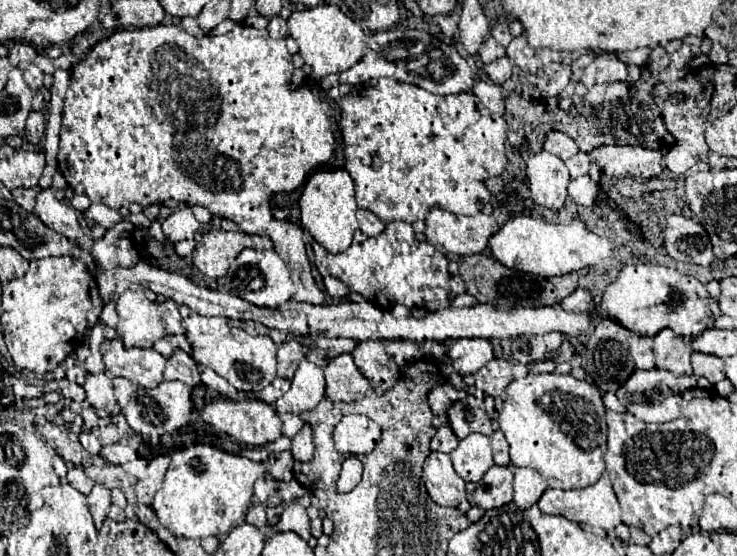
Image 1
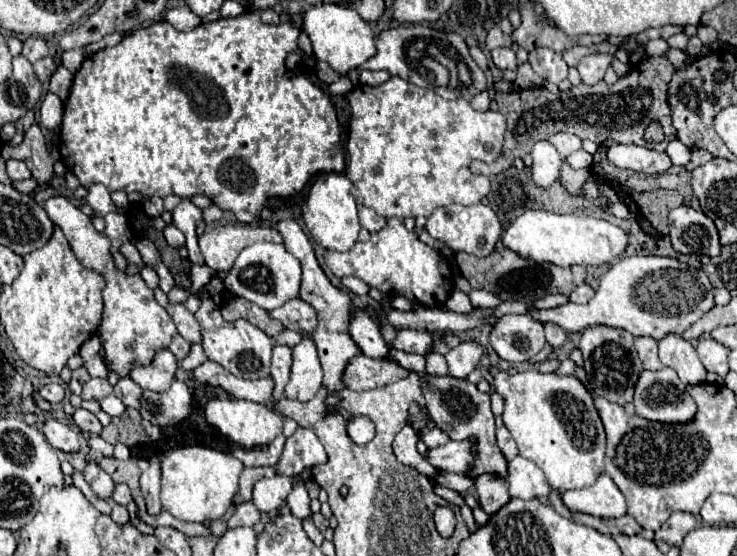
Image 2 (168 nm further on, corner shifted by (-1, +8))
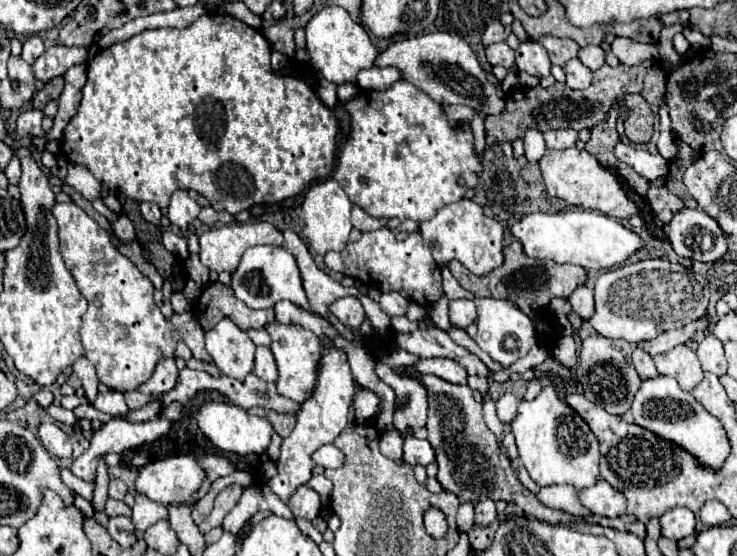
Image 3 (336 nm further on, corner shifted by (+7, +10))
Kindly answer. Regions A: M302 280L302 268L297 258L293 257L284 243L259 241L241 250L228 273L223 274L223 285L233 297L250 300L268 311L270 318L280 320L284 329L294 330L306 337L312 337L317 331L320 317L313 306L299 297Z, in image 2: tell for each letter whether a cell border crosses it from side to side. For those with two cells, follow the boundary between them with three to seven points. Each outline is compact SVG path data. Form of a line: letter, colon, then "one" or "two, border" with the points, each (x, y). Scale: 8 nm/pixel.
A: two, border (298, 297), (288, 299), (281, 305), (268, 311)

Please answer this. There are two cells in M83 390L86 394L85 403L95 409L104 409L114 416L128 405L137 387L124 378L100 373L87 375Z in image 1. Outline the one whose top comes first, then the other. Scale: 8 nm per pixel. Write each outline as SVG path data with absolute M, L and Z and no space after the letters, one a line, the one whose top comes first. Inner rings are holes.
M108 373L87 375L83 390L86 394L85 403L95 409L104 409L114 416L122 412L122 409L116 404L112 379Z
M113 377L112 382L115 390L116 404L123 410L135 394L137 387L131 384L130 381L119 377Z

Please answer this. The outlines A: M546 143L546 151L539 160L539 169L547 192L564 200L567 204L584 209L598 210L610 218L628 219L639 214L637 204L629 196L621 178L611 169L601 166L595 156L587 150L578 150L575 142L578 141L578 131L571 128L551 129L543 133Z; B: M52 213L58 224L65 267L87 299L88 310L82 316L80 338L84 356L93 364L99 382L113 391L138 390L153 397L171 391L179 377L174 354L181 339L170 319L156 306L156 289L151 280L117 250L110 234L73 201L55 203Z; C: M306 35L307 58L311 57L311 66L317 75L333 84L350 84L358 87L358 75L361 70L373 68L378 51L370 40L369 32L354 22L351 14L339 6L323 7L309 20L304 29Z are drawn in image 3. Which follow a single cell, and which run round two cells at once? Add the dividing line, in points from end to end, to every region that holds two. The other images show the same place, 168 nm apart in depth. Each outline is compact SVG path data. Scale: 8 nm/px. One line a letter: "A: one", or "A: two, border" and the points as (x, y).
A: two, border (574, 147), (560, 149), (546, 149)
B: two, border (173, 358), (163, 359), (138, 389)
C: one

